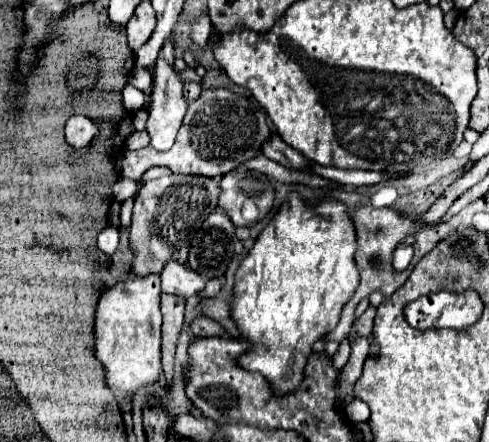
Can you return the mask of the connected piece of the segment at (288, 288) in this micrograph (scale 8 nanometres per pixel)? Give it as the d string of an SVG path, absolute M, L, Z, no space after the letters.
M290 194L280 212L260 232L250 254L242 260L236 272L232 318L238 324L238 330L250 340L252 350L240 358L240 366L266 376L278 394L290 392L300 384L302 368L312 352L312 344L338 324L344 304L356 290L358 270L354 264L354 244L356 234L344 204L324 200L310 210L298 194Z

